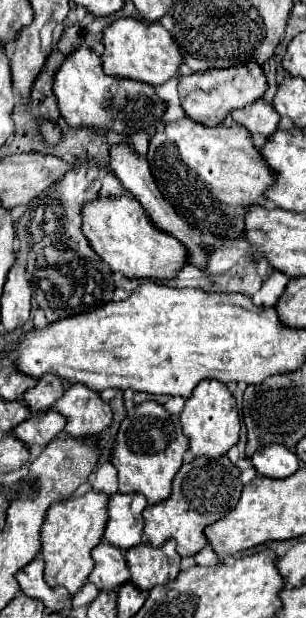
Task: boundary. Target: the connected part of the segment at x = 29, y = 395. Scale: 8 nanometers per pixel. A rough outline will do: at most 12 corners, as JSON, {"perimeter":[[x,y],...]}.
{"perimeter":[[43,375],[23,393],[31,411],[47,411],[63,395],[57,375]]}

